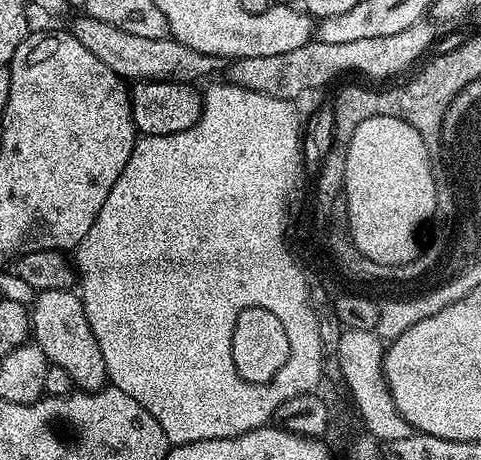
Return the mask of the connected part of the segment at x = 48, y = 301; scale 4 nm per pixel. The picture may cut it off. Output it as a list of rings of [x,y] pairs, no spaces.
[[[46,290],[35,293],[35,300],[30,305],[32,314],[31,339],[46,354],[49,364],[62,366],[70,374],[73,385],[86,392],[99,392],[108,384],[106,362],[102,359],[102,349],[94,339],[94,330],[86,322],[86,310],[75,291]]]

